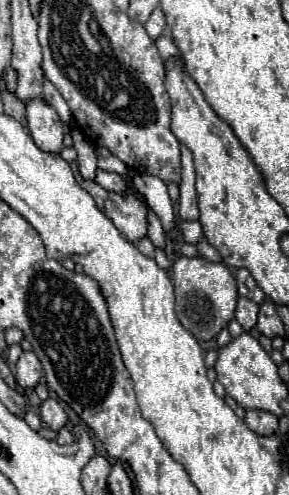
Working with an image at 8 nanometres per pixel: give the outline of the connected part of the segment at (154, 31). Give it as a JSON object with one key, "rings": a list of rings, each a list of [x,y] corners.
{"rings":[[[159,7],[151,13],[149,21],[145,23],[145,31],[147,31],[147,35],[151,39],[157,39],[159,35],[163,35],[163,31],[165,31],[165,15],[163,15],[163,11]]]}

